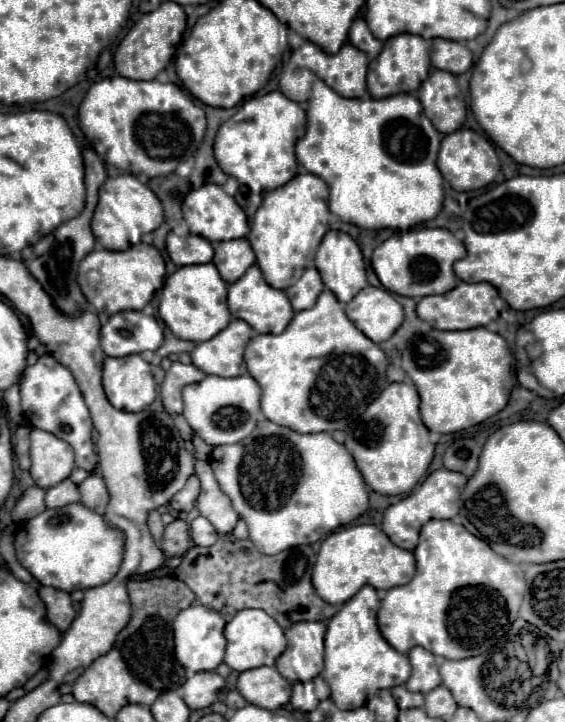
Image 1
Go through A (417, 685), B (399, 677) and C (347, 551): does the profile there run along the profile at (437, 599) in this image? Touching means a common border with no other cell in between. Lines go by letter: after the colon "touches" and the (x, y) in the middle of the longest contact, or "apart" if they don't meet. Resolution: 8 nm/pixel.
A: touches (425, 649)
B: touches (381, 632)
C: touches (410, 579)

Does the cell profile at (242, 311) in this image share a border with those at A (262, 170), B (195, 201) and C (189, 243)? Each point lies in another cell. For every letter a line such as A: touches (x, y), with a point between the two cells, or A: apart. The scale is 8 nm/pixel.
A: apart
B: apart
C: apart

